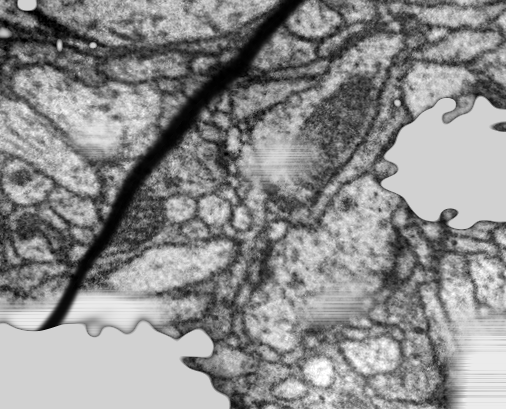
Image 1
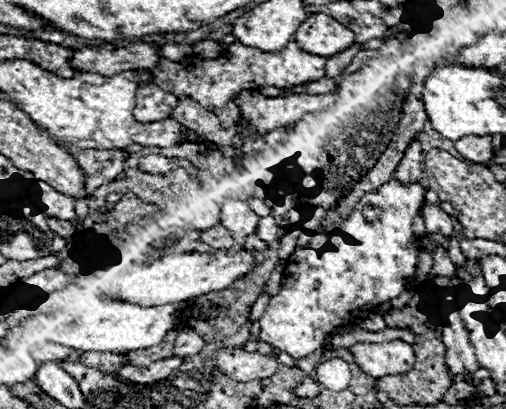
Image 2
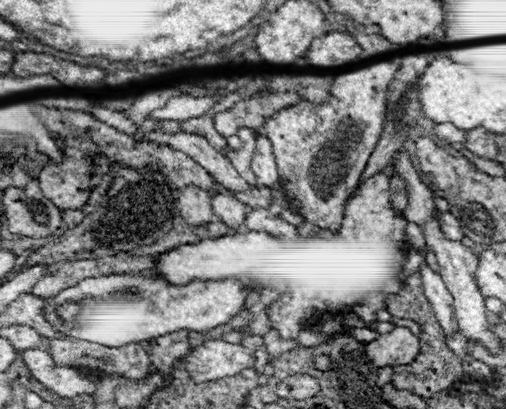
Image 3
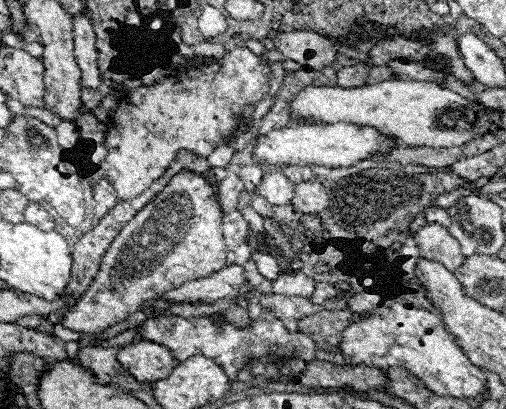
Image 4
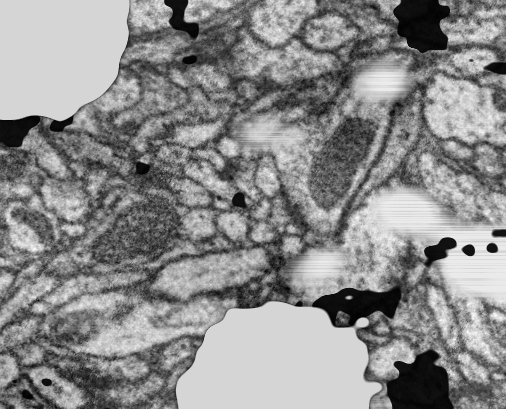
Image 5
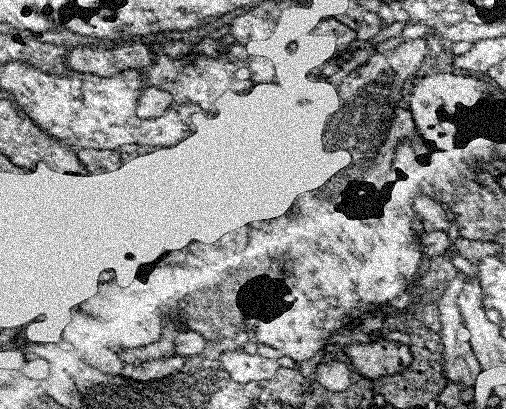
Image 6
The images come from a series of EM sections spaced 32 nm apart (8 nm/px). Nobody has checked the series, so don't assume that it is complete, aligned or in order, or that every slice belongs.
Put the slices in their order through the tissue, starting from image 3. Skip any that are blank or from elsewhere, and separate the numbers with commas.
3, 5, 4, 1, 2, 6

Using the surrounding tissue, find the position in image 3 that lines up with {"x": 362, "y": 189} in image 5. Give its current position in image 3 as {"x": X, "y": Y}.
{"x": 360, "y": 179}

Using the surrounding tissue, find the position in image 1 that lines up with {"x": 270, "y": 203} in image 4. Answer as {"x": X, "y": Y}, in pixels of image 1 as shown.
{"x": 217, "y": 194}

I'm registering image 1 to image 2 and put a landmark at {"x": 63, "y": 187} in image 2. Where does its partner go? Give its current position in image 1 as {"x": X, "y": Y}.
{"x": 84, "y": 193}

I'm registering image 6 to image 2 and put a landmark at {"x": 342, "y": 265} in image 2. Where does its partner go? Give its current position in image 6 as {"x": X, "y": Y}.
{"x": 342, "y": 266}

